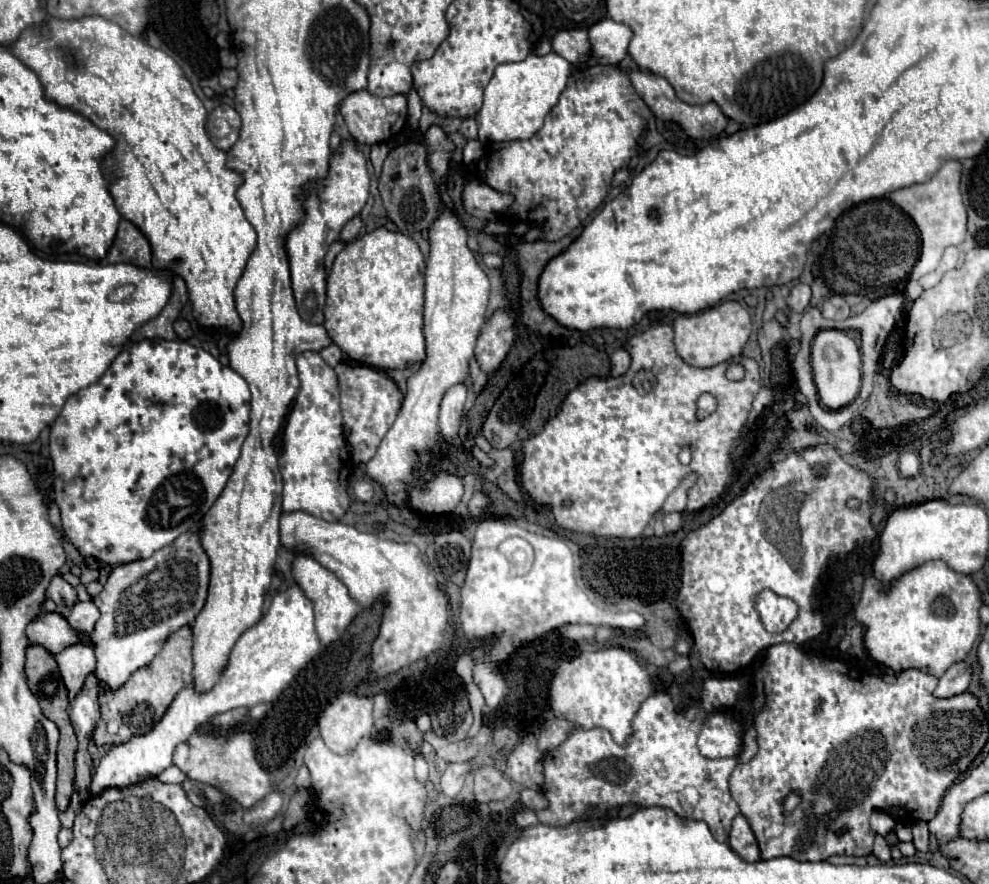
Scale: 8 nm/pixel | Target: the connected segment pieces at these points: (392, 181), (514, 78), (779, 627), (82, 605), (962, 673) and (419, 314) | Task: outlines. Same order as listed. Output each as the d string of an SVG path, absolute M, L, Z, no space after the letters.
M409 141L389 151L387 159L383 161L383 169L377 185L379 185L379 195L383 199L387 215L403 233L429 229L431 223L437 219L439 193L437 193L437 185L433 183L431 167L427 165L427 151L419 141Z
M555 51L547 55L531 53L519 63L497 65L493 79L485 87L483 107L477 113L478 140L484 145L533 137L565 89L571 69L573 65Z
M773 591L757 595L757 611L767 631L783 631L797 617L797 605L787 597L775 595Z
M77 601L69 613L69 625L77 631L83 631L83 633L91 633L97 619L99 619L99 609L93 601Z
M959 661L953 667L949 667L949 671L945 671L945 675L939 679L939 685L935 687L933 695L937 695L939 699L959 695L969 687L969 681L971 681L971 667L963 661Z
M385 227L347 243L327 277L325 329L353 361L379 369L407 369L425 359L425 259L419 245Z

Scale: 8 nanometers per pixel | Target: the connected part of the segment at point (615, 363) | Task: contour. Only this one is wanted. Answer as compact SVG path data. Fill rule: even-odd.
M625 347L617 349L617 351L611 355L611 375L613 375L613 377L623 375L623 373L629 369L629 363L631 363L629 351L627 351Z

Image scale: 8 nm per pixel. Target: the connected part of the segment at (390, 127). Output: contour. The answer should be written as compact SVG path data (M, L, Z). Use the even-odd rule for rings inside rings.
M355 91L351 93L347 99L343 99L341 107L339 107L351 137L357 143L365 143L365 145L373 145L373 143L383 143L389 141L391 137L395 137L405 121L407 121L407 99L403 95L393 95L393 97L375 97L369 91Z

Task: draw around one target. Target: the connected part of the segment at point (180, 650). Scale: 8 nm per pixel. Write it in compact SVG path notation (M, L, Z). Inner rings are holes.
M181 627L179 631L175 631L167 641L165 647L161 649L161 653L153 659L151 665L137 669L129 681L125 685L121 685L119 689L107 689L107 687L99 687L99 705L101 705L101 719L93 731L93 741L95 745L119 745L129 741L133 735L145 735L149 733L165 715L165 711L169 709L171 701L175 699L175 695L193 683L193 661L191 661L191 627ZM109 721L117 721L119 723L119 731L115 735L111 735L107 731L107 723Z

